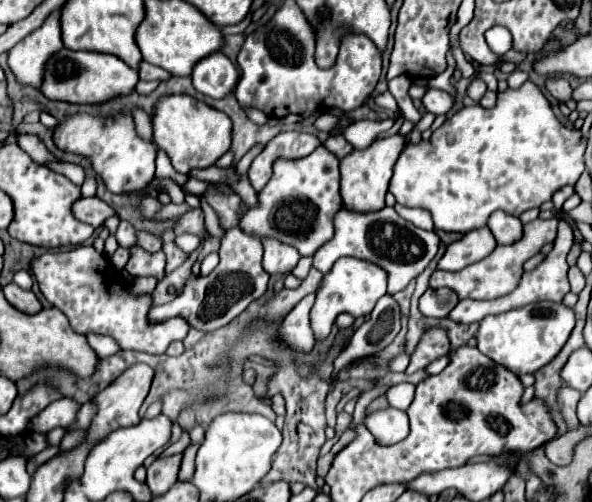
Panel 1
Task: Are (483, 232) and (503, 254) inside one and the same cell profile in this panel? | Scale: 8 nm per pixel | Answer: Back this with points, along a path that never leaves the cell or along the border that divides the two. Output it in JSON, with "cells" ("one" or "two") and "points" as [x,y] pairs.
{"cells":"two","points":[[438,269],[451,272],[464,269],[464,267],[472,265],[476,261],[481,261],[484,257],[490,255],[497,245]]}

